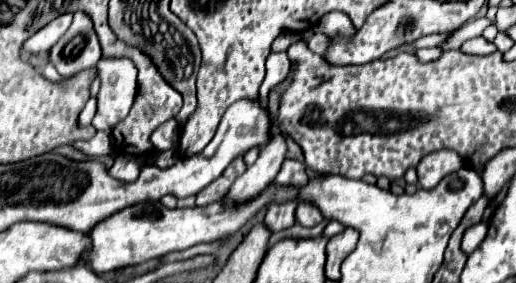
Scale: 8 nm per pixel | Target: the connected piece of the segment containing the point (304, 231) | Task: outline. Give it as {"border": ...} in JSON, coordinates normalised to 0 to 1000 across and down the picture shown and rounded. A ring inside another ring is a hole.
{"border":[[[628,774],[626,784],[622,784],[618,799],[610,799],[610,806],[591,806],[591,799],[583,799],[583,792],[572,792],[572,799],[560,806],[560,813],[548,813],[548,820],[537,820],[537,827],[525,827],[517,876],[525,876],[529,862],[537,862],[541,848],[552,848],[552,841],[614,841],[614,834],[622,834],[622,820],[626,820],[636,788],[638,777]]]}

